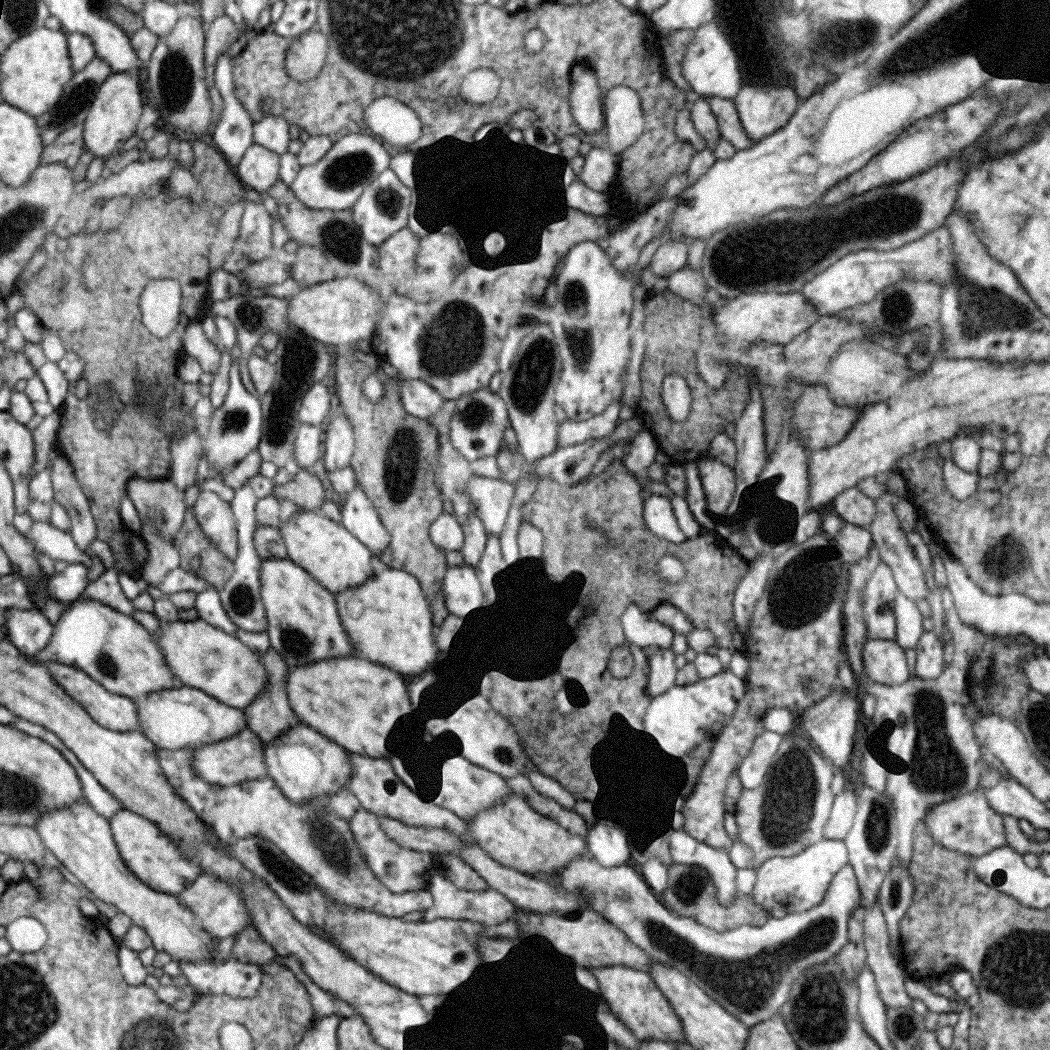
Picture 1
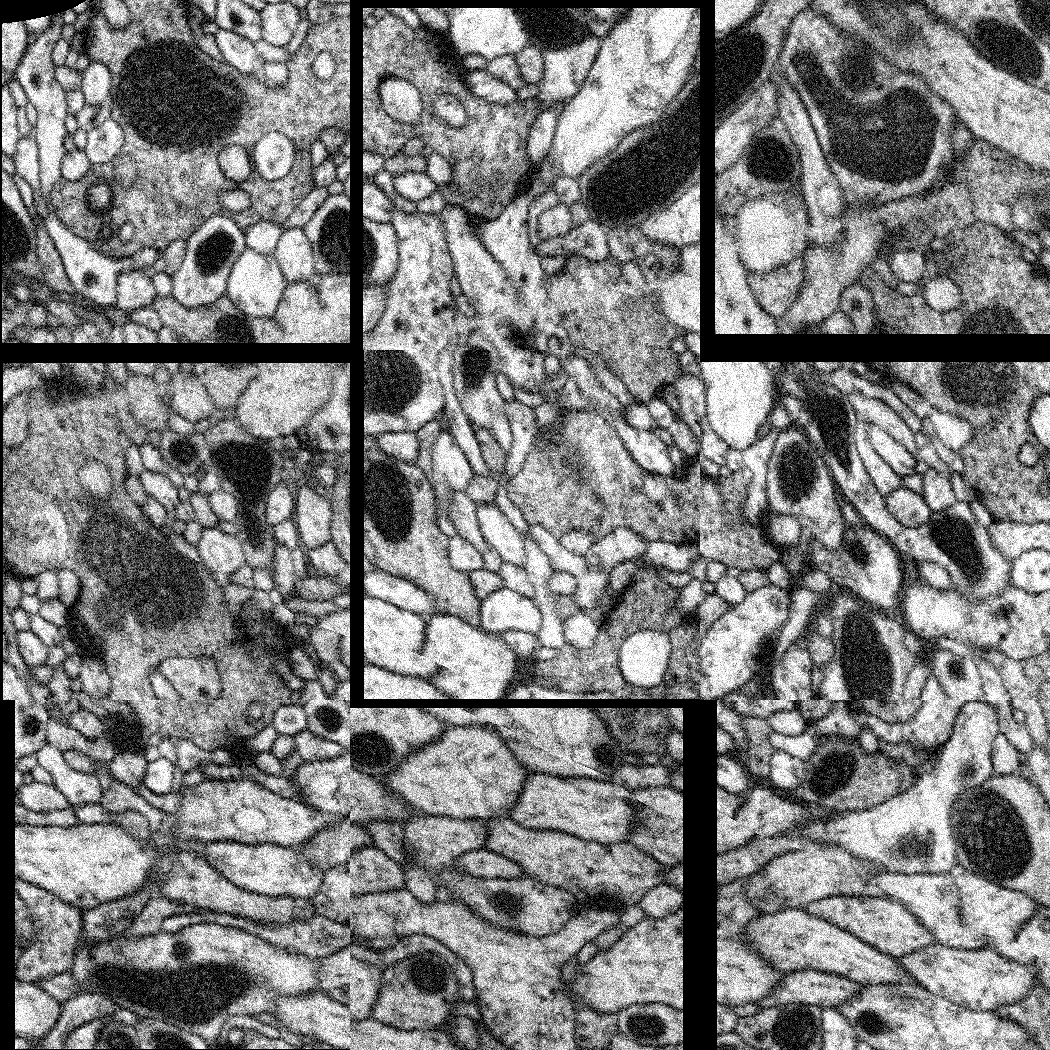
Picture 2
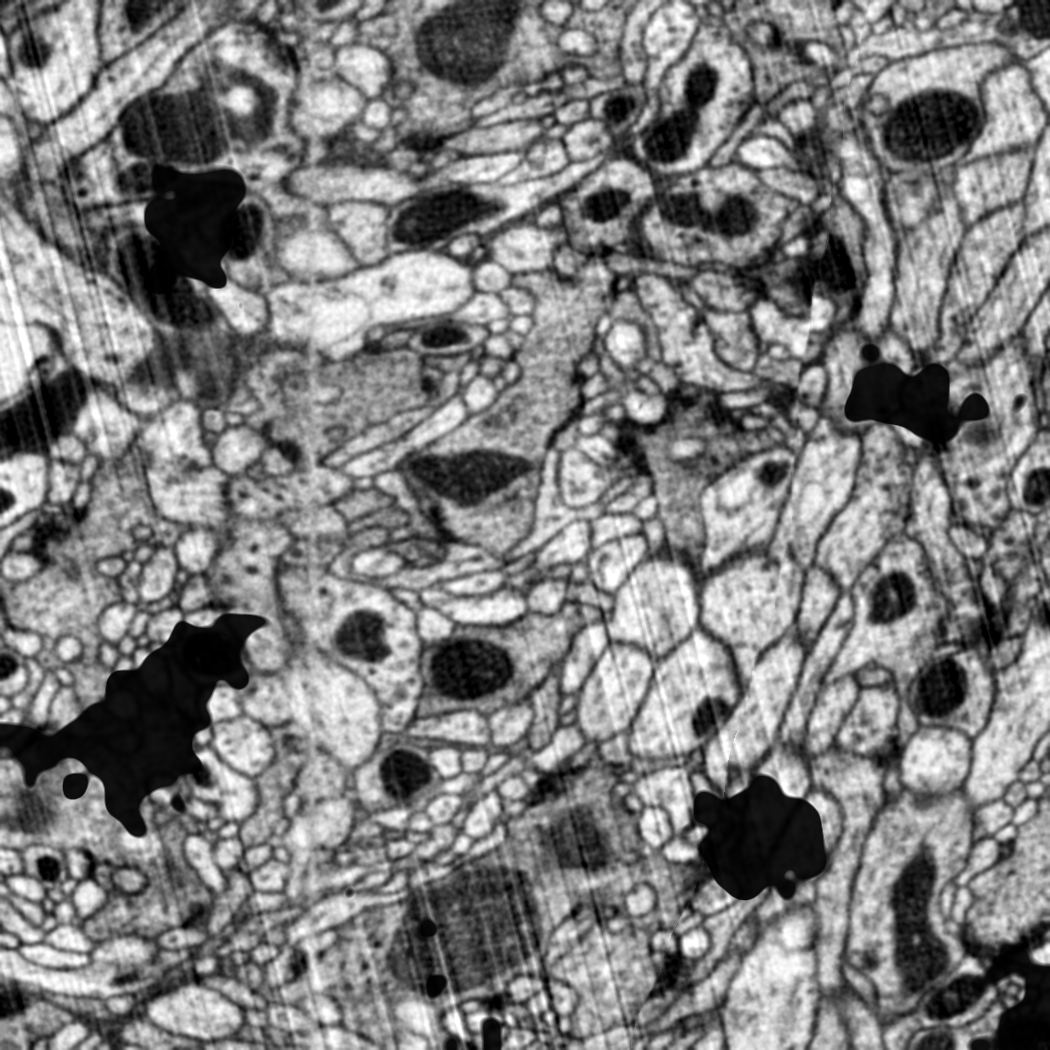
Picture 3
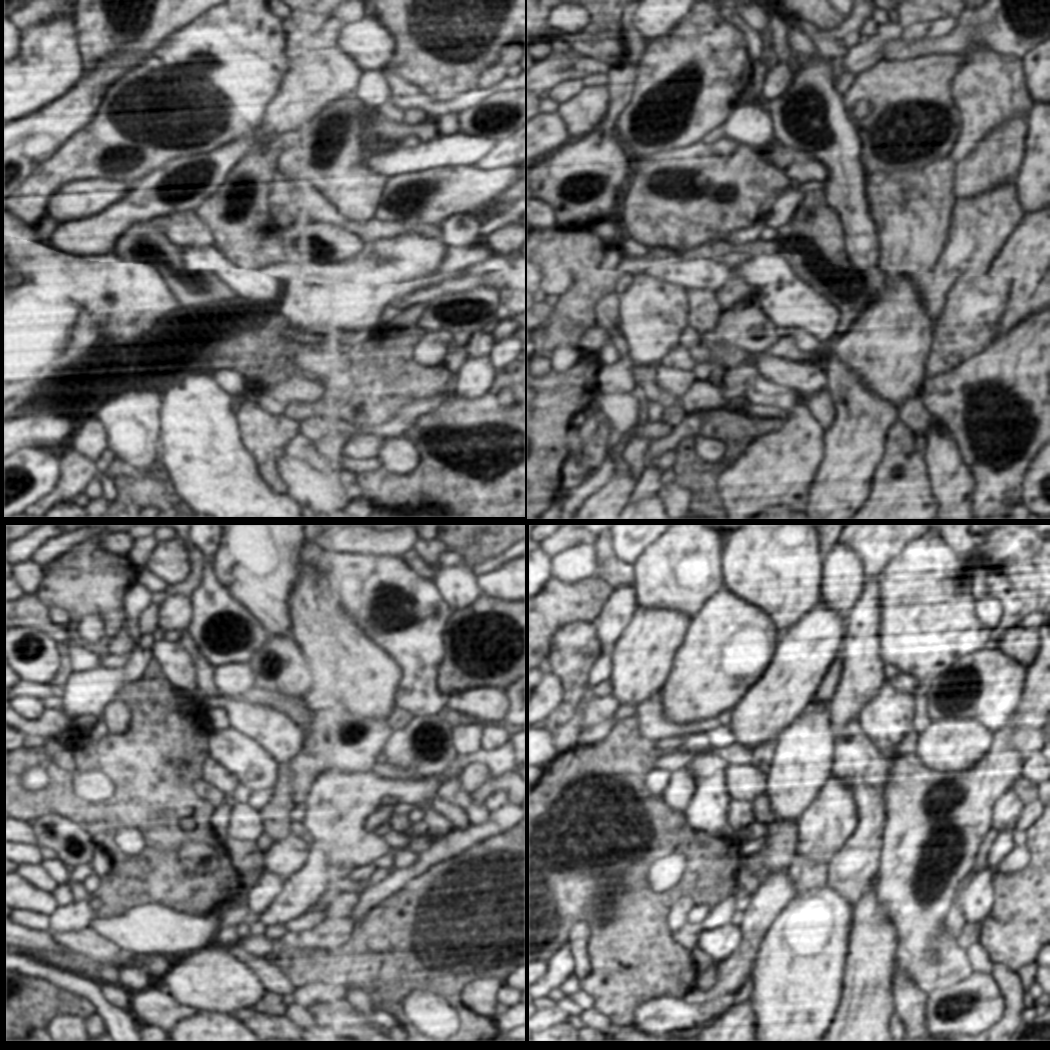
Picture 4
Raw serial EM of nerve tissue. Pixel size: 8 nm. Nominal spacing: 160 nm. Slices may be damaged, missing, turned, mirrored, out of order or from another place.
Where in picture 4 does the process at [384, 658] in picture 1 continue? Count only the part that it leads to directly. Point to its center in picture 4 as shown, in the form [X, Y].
[684, 570]

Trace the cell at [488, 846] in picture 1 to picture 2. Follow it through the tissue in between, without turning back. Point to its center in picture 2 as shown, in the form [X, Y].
[674, 833]

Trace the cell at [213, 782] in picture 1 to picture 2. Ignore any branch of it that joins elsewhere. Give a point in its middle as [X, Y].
[369, 872]

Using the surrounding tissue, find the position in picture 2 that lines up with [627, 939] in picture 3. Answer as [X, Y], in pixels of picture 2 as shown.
[180, 713]

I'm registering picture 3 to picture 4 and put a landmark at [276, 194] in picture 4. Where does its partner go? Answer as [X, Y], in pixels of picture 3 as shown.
[284, 216]

